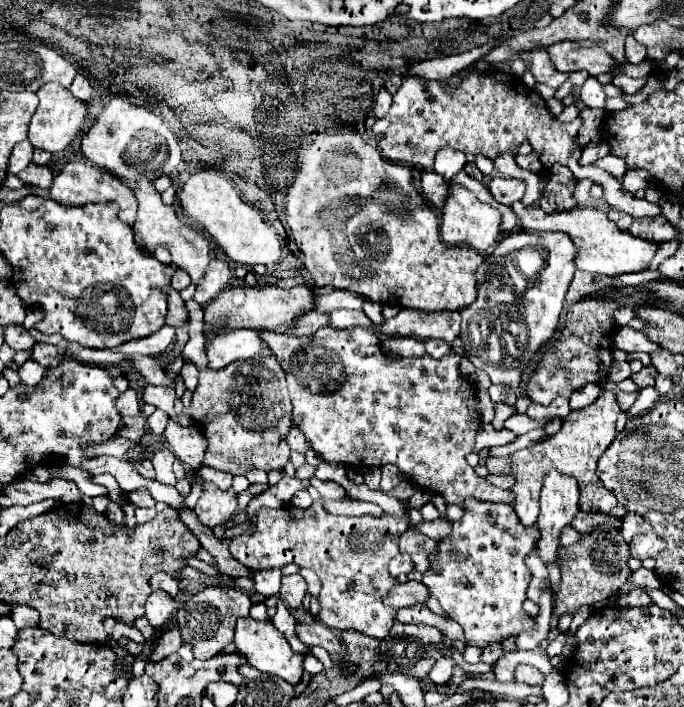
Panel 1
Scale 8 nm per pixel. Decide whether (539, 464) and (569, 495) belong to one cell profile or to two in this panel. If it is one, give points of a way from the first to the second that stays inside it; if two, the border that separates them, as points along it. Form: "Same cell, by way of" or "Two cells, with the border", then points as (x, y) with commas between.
Two cells, with the border (538, 520), (541, 490), (543, 489), (544, 481), (552, 471), (560, 472), (560, 475), (572, 476), (572, 479), (576, 480), (579, 487), (580, 509)

